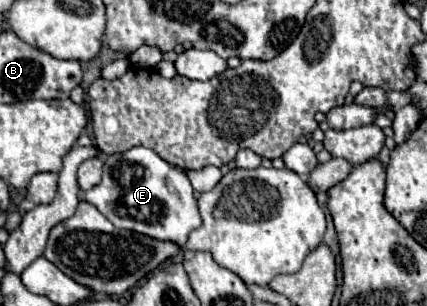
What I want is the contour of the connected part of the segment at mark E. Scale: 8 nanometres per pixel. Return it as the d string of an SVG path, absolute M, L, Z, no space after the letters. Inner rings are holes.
M132 147L124 153L108 155L102 181L82 193L82 199L96 205L118 229L136 231L160 241L174 241L178 245L184 245L188 233L202 225L194 189L186 173L174 169L156 151L146 147Z

